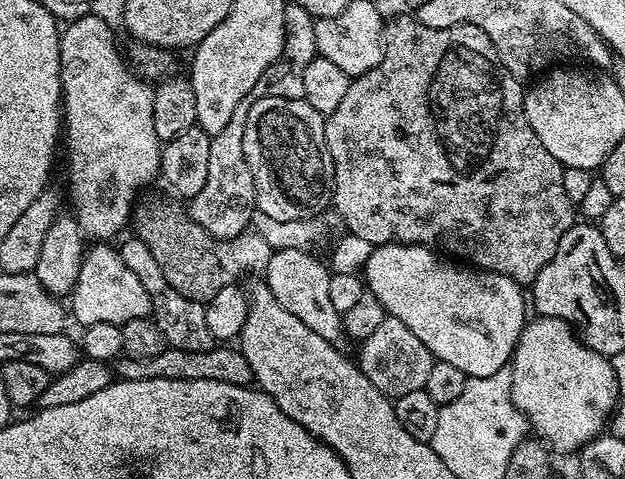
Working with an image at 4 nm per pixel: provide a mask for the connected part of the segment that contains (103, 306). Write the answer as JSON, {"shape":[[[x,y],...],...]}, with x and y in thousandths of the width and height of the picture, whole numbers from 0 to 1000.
{"shape":[[[157,505],[133,528],[128,572],[112,612],[114,662],[141,683],[157,674],[195,678],[205,668],[238,662],[245,653],[245,630],[229,589],[198,551],[194,528],[174,507]]]}

